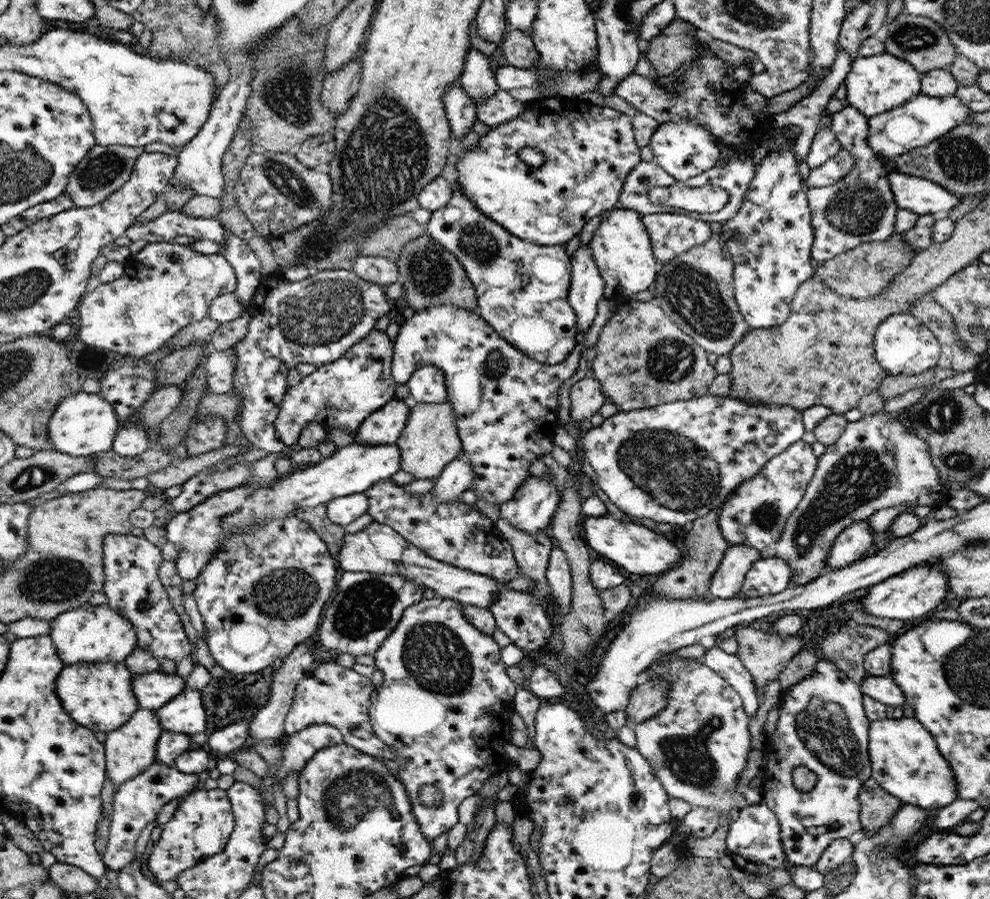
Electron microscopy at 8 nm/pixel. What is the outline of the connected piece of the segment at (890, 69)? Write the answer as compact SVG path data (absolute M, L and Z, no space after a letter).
M884 52L868 58L853 60L850 73L845 78L846 104L870 118L892 110L921 93L921 75L908 62Z

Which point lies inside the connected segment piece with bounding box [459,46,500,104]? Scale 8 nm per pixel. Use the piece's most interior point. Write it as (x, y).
(478, 81)

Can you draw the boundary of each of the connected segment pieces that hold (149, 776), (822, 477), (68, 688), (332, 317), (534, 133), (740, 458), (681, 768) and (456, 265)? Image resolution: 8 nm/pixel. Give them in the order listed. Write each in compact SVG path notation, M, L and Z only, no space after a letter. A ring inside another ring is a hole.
M163 762L150 765L138 777L131 778L117 788L113 799L112 820L110 821L109 839L103 854L103 862L108 869L120 871L127 869L135 860L135 842L140 832L149 822L156 819L156 815L162 810L166 802L177 798L181 799L192 791L196 791L199 774L184 774L176 766L166 766Z
M874 414L864 416L857 422L845 426L845 432L826 452L817 458L818 468L814 472L802 500L788 517L780 540L774 544L776 557L789 564L794 581L791 585L801 587L819 576L825 565L828 554L839 534L853 522L865 520L875 512L899 504L917 504L930 506L939 513L948 500L948 489L943 485L938 470L932 465L930 449L914 434L908 434L904 425L900 424L897 415Z
M79 662L66 666L59 674L57 694L80 726L109 733L126 725L139 709L134 676L125 662Z
M346 269L320 271L307 279L292 282L283 279L282 271L269 277L262 275L260 286L253 296L254 306L248 309L251 314L248 332L233 346L235 373L232 390L242 399L237 423L254 448L267 451L268 454L280 453L287 448L279 438L275 423L289 389L286 383L288 370L300 362L319 367L338 361L348 349L367 337L378 324L379 318L390 312L384 290L382 285L366 282L354 270Z
M554 96L526 104L520 116L491 126L476 147L460 155L456 162L456 180L480 212L507 227L518 238L542 246L566 245L591 218L616 208L624 181L641 161L642 147L635 141L631 117L579 98ZM527 146L542 150L546 164L536 168L525 163L519 152Z
M706 394L700 395L698 398L665 403L664 405L652 408L619 411L616 415L606 418L602 425L589 430L581 438L580 446L582 446L582 455L584 455L588 464L590 464L598 475L598 485L601 487L602 492L622 512L636 518L644 518L653 524L662 522L662 524L671 524L678 529L685 529L689 527L692 521L696 521L705 514L708 514L717 506L722 506L734 490L742 486L744 482L748 482L748 480L756 477L756 474L764 468L772 457L787 450L794 442L799 442L805 433L802 418L802 412L796 410L796 408L786 406L766 407L764 404L746 403L730 396L714 397L714 395Z
M673 657L669 660L664 660L663 662L654 661L648 668L648 674L650 678L655 675L661 676L661 678L666 678L668 685L670 685L669 695L667 696L666 708L663 708L662 712L658 713L655 717L649 718L644 722L634 724L633 730L636 734L637 745L636 749L639 753L651 763L651 766L655 769L655 774L658 776L665 789L668 791L672 798L680 798L680 800L685 800L689 802L692 807L708 807L713 808L719 812L720 816L730 816L733 821L735 814L742 808L738 803L733 802L732 794L736 791L739 785L743 785L742 779L740 778L743 770L746 766L746 761L751 748L750 731L749 731L749 716L745 713L743 707L743 700L741 696L736 692L736 690L728 684L724 678L719 674L716 674L711 668L708 668L701 660L696 660L693 658L685 657Z
M422 234L414 241L407 242L400 258L395 262L399 266L404 296L408 304L418 312L438 305L454 305L458 308L477 313L478 293L475 285L467 276L462 263L446 250L436 239Z

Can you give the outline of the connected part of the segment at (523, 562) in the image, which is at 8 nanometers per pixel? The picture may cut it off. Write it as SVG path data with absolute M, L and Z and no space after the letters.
M499 517L495 524L514 548L514 558L521 572L535 582L535 586L529 590L531 594L549 596L547 564L550 552L555 545L549 533L534 533L534 536L530 536L530 533L514 528L502 517Z

